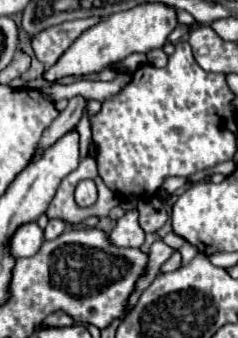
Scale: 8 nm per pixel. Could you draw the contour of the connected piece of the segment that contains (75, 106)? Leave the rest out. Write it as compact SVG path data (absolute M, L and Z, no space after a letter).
M83 97L69 99L69 105L65 107L65 111L61 111L59 117L43 131L43 135L35 147L35 153L31 157L31 163L39 161L39 155L43 155L43 151L47 151L47 147L51 147L51 143L55 143L55 139L61 139L67 131L77 127L85 105L87 105L87 99L83 99Z

